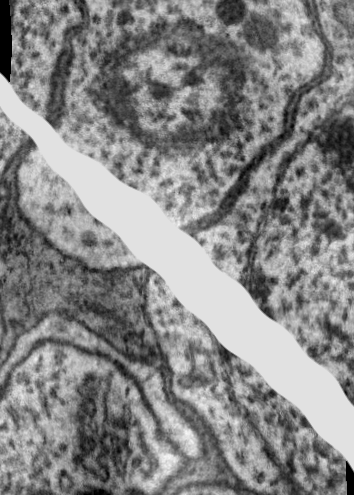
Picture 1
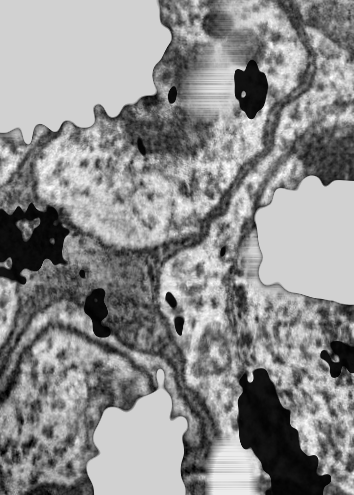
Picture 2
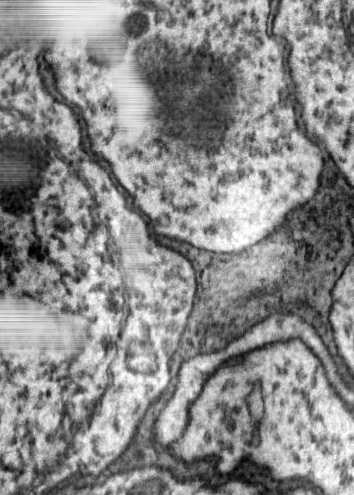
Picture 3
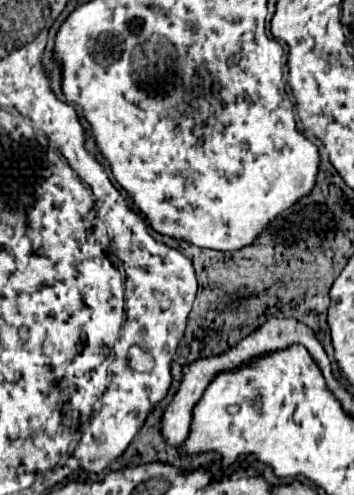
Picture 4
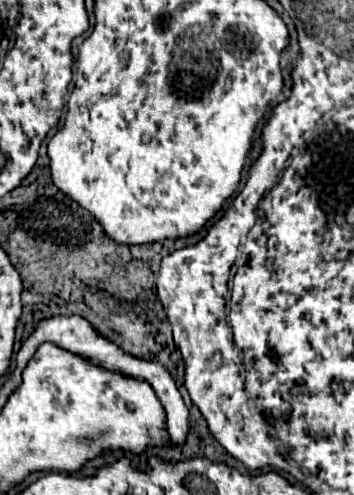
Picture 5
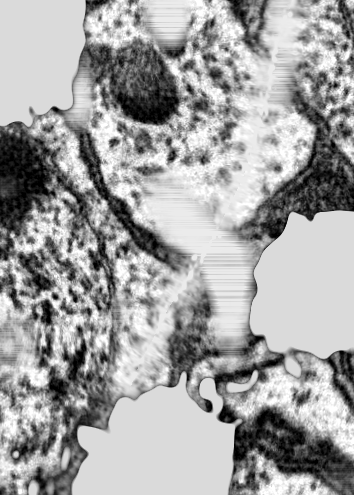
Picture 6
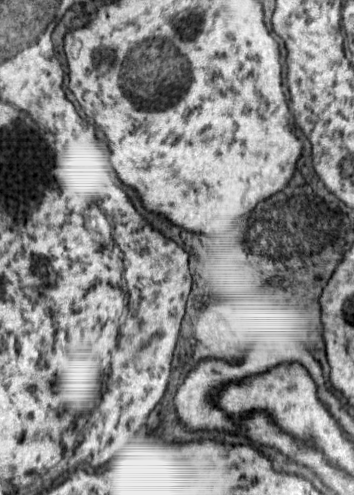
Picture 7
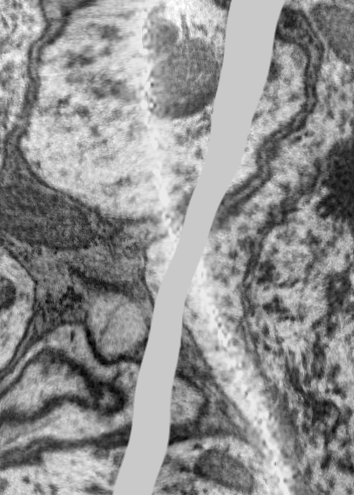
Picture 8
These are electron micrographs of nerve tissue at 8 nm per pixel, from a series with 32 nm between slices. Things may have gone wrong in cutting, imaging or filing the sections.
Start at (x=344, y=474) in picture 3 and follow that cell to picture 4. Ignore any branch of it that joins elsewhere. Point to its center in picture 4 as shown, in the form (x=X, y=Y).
(x=303, y=433)

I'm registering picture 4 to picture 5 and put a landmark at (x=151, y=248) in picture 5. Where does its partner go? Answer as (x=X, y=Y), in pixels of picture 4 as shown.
(x=200, y=250)

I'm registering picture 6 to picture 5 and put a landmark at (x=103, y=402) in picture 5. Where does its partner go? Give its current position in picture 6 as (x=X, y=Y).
(x=267, y=394)

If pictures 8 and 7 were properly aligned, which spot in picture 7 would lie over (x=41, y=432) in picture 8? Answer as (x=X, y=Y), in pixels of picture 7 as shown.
(x=276, y=438)

